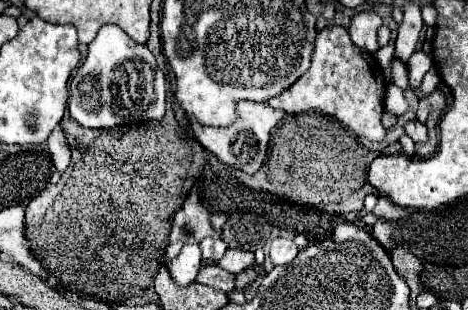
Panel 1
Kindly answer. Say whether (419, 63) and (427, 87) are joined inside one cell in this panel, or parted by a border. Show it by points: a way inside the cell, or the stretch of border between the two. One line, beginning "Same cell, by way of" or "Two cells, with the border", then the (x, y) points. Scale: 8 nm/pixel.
Two cells, with the border (419, 93), (423, 82), (423, 77), (427, 74), (427, 71), (431, 69), (433, 63)

